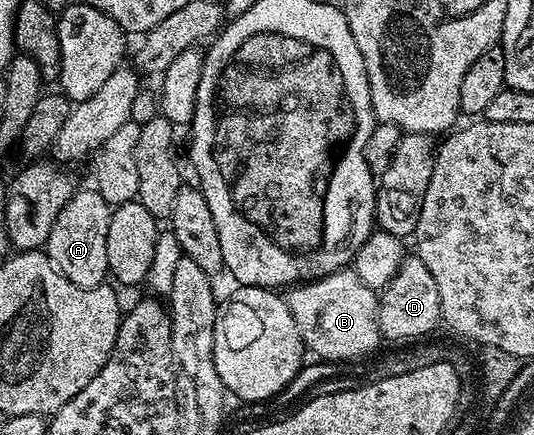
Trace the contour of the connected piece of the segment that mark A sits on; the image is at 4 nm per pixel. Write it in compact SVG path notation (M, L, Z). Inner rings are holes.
M93 188L75 189L74 195L60 208L56 224L52 224L44 252L72 284L80 288L101 286L108 278L108 224L112 207Z

